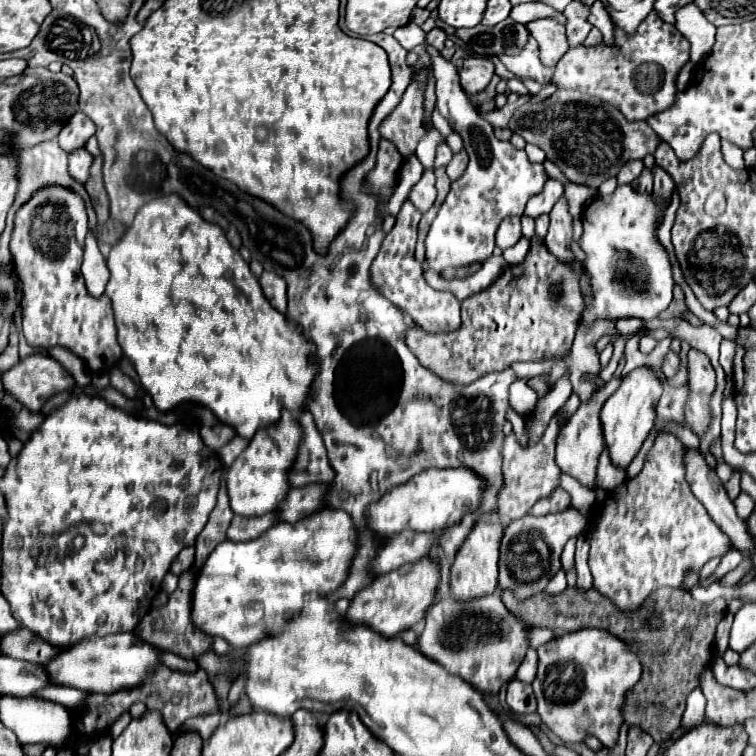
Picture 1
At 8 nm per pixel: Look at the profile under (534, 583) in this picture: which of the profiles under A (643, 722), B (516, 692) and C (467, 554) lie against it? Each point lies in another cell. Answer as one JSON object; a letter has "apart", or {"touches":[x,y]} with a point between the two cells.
{"A":{"touches":[517,597]},"B":"apart","C":{"touches":[499,556]}}

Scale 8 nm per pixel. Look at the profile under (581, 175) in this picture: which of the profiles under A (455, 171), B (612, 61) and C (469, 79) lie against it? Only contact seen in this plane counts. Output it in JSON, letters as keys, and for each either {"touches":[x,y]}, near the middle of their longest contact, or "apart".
{"A":"apart","B":{"touches":[618,109]},"C":"apart"}

